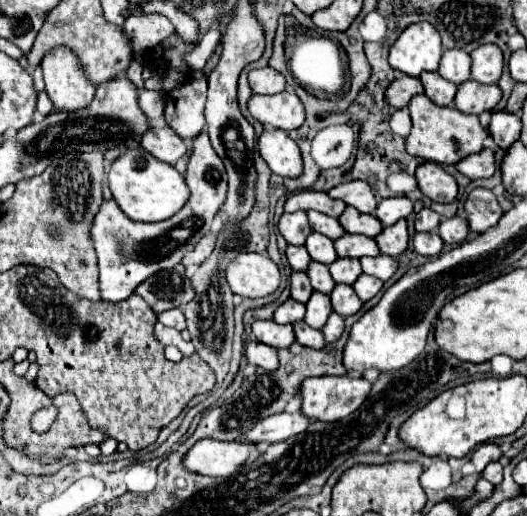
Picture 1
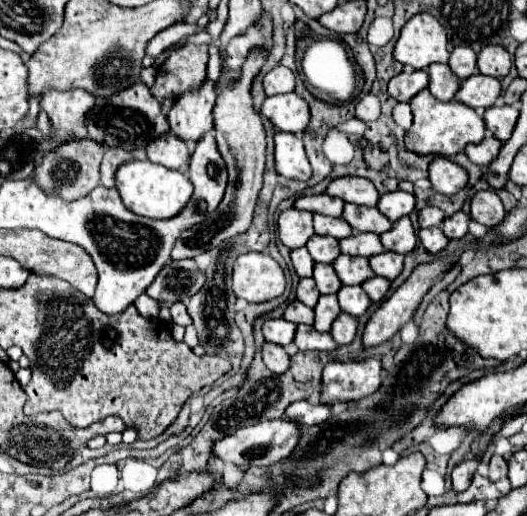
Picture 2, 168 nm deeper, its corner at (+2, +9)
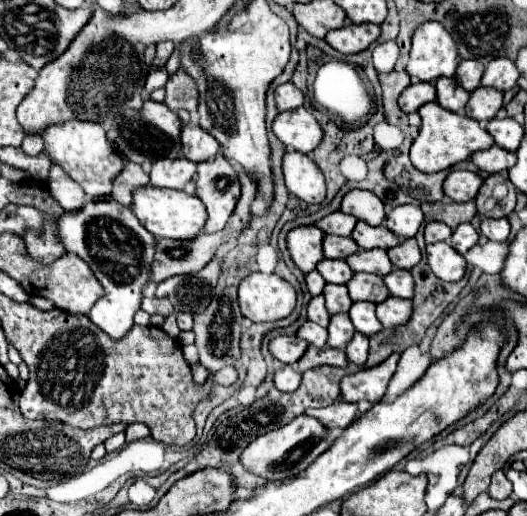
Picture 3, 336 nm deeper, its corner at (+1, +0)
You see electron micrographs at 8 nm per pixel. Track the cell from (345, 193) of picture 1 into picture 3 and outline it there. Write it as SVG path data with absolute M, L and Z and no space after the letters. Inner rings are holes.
M364 189L348 191L342 199L340 211L350 213L356 219L362 219L370 225L382 225L384 217L386 217L384 203L372 191L364 191Z

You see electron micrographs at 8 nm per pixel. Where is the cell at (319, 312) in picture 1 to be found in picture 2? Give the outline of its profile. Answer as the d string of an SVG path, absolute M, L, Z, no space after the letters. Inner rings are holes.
M321 296L319 306L315 308L315 330L329 332L337 316L341 314L337 296Z

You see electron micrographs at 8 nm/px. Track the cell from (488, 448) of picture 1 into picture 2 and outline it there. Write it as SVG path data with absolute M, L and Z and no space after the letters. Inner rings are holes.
M473 458L469 462L461 462L459 466L453 468L453 472L451 472L451 484L453 484L455 492L463 492L463 490L469 488L471 478L473 478L477 466L479 466L479 462L475 462L475 458Z

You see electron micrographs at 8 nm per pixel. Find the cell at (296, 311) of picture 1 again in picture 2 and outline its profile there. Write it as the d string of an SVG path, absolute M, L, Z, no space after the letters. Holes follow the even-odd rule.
M295 300L293 304L289 304L289 308L285 310L285 316L283 318L289 320L289 322L293 322L293 324L309 324L309 326L313 326L313 322L315 322L313 310L307 308L299 300Z

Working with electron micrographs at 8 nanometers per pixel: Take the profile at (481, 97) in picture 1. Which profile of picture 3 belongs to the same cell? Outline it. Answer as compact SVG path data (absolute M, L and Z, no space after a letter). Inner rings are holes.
M478 87L470 93L470 101L464 107L464 113L476 121L494 119L502 107L502 93L492 87Z

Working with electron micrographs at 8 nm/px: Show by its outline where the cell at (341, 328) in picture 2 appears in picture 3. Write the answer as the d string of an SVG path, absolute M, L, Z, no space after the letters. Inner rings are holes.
M356 331L356 335L352 337L352 343L348 343L344 353L348 355L348 361L352 361L356 365L362 365L368 357L368 337Z

